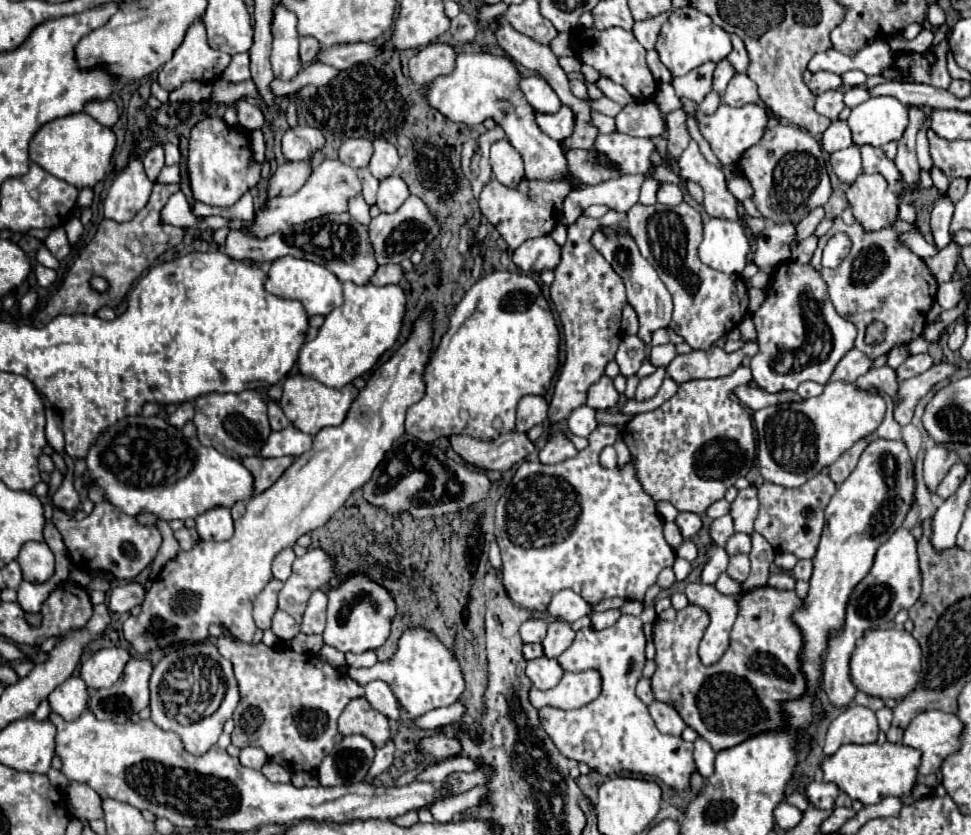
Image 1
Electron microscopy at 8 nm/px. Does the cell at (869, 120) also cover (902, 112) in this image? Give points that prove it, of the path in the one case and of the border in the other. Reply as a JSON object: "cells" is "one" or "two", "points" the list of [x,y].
{"cells":"one","points":[[885,122]]}

